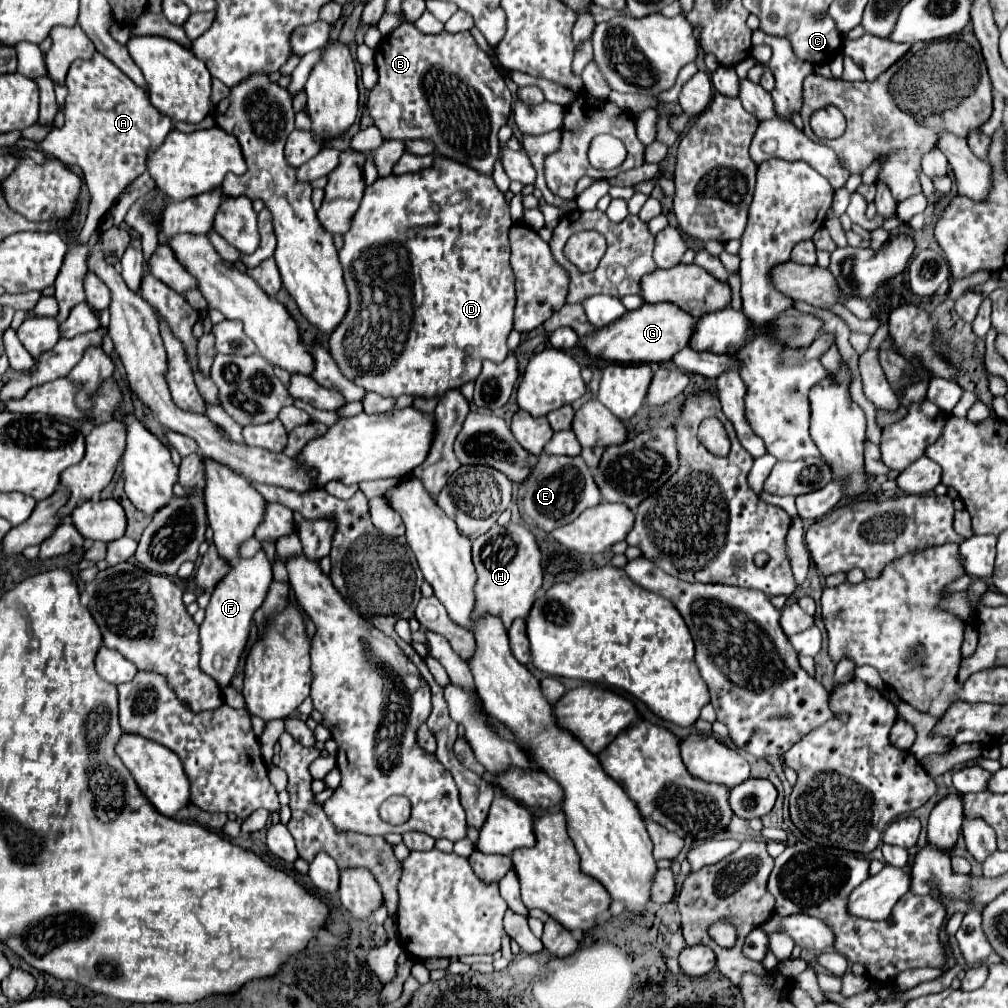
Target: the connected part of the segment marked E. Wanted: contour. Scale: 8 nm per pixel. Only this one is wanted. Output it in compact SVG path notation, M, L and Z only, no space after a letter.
M540 454L538 466L532 470L522 490L524 490L524 498L520 498L520 508L526 524L546 532L566 526L568 522L578 518L584 510L596 506L602 500L594 476L580 456L572 458L572 456Z

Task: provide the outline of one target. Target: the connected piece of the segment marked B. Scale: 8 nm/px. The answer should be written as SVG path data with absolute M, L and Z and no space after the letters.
M404 22L380 42L374 64L380 78L366 108L386 140L432 140L438 154L492 174L500 152L498 130L508 122L512 94L470 32L424 34Z

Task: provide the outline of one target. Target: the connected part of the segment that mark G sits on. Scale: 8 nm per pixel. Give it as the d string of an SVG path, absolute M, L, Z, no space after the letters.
M670 302L662 304L642 304L638 310L626 312L616 322L604 326L602 330L594 330L580 338L578 346L586 356L604 358L606 362L620 364L648 364L648 362L668 362L682 346L686 346L686 338L690 338L690 314L682 314Z

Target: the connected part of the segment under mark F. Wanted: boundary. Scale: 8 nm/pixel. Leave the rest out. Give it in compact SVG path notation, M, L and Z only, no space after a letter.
M260 550L252 558L238 560L212 590L210 602L206 606L206 618L200 626L200 644L202 644L200 666L220 684L220 688L226 688L236 672L240 654L248 640L252 614L262 606L270 582L272 582L272 566L270 560L266 558L266 552Z

